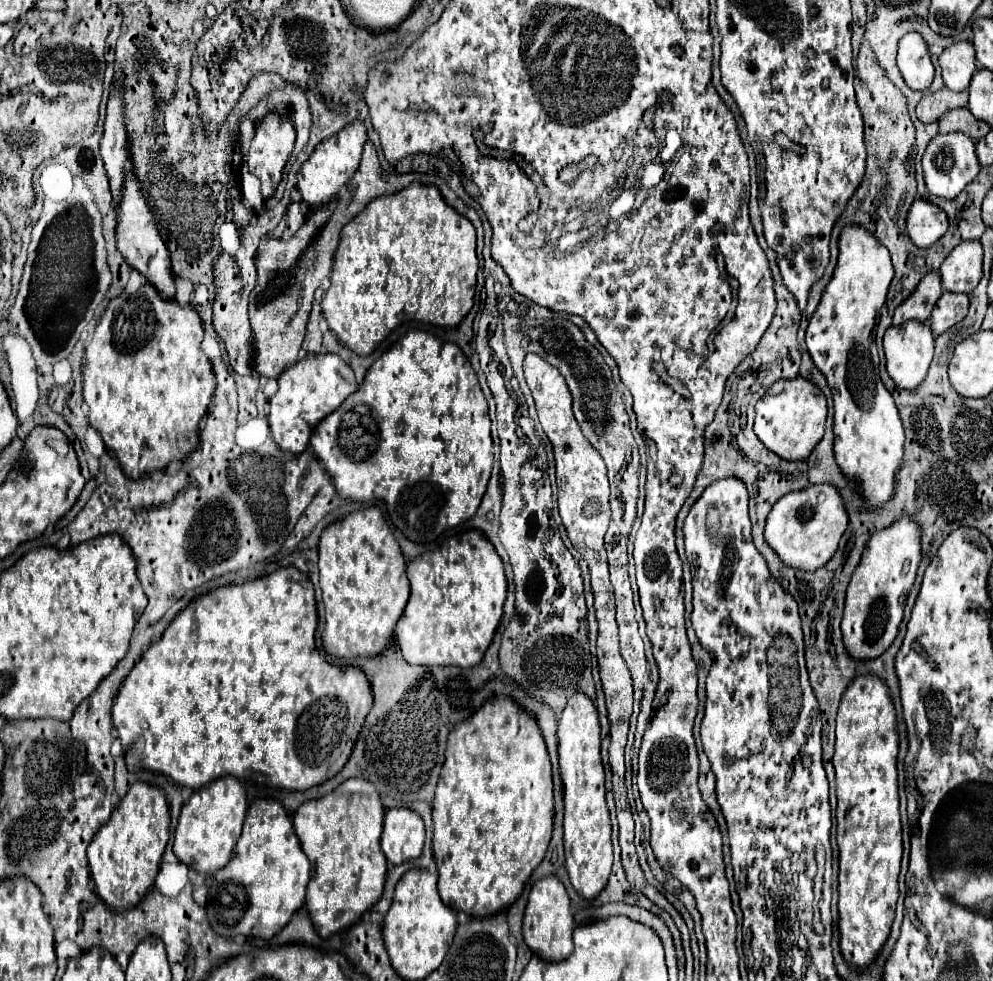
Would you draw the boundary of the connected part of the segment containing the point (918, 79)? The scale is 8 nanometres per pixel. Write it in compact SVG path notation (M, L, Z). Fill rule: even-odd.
M907 33L899 41L897 65L905 83L915 91L929 89L929 85L933 83L933 63L929 57L927 43L919 33Z

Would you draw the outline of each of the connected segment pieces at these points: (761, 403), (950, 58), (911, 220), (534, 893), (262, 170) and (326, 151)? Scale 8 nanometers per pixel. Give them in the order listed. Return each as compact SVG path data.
M797 377L787 381L777 381L773 387L765 391L765 395L755 405L755 433L759 441L773 453L783 459L799 461L807 459L807 455L815 449L825 433L827 419L827 401L819 387L811 381Z
M961 41L947 47L939 57L943 81L951 91L967 91L973 73L977 71L973 43Z
M915 199L907 215L907 233L917 247L929 247L939 241L947 231L947 213L937 205Z
M545 877L533 885L523 917L523 939L543 961L563 961L573 951L573 915L569 907L569 895L557 877Z
M277 111L269 113L257 127L249 147L247 167L255 177L259 177L265 199L273 197L281 181L283 167L293 151L293 143L295 143L293 123L283 119Z
M355 121L355 123L349 123L347 127L343 127L343 131L339 131L337 135L319 143L315 147L313 155L301 165L299 175L297 175L297 189L301 191L303 201L313 207L319 207L319 205L331 201L357 171L357 167L361 163L361 153L363 153L365 141L367 141L367 133L365 133L363 123Z

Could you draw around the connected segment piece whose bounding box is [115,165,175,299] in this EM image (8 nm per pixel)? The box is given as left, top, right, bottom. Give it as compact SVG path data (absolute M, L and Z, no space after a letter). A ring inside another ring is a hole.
M133 165L129 167L129 171L125 175L117 215L119 215L119 219L117 219L117 227L115 227L115 239L117 239L117 247L119 247L121 255L123 255L123 259L133 269L137 269L159 291L159 295L163 299L175 299L175 283L173 283L169 249L167 249L165 241L159 235L157 223L153 219L153 211L149 209L149 205L147 205L147 201L143 197L141 181L139 181Z

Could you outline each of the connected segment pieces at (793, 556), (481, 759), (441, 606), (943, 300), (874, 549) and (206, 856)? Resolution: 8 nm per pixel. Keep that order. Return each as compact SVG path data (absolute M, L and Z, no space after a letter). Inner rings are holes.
M821 483L787 493L773 505L767 515L765 541L785 565L801 571L817 571L835 555L845 527L847 511L843 507L839 491L827 483Z
M509 697L487 701L467 723L459 723L447 741L447 755L433 801L433 857L439 871L439 895L453 911L489 917L521 895L533 869L543 861L553 827L551 761L539 725Z
M469 531L459 539L447 541L435 551L415 557L407 565L407 577L411 583L411 597L399 619L399 625L395 627L395 639L405 661L411 665L477 665L493 641L507 595L503 561L491 541L481 531Z
M943 293L939 301L933 307L931 313L931 329L933 333L945 333L953 325L957 325L965 315L969 307L969 297L961 293Z
M901 517L891 527L871 537L867 551L855 569L847 587L847 599L843 609L843 643L853 659L867 661L879 657L889 649L897 635L897 627L903 619L903 607L913 585L917 567L921 561L921 535L919 525L909 517Z
M225 775L209 785L197 789L191 799L183 805L179 825L175 829L175 843L173 853L179 861L183 861L187 867L213 875L221 867L225 867L231 859L233 847L241 835L245 811L247 811L247 795L243 785L237 777Z

